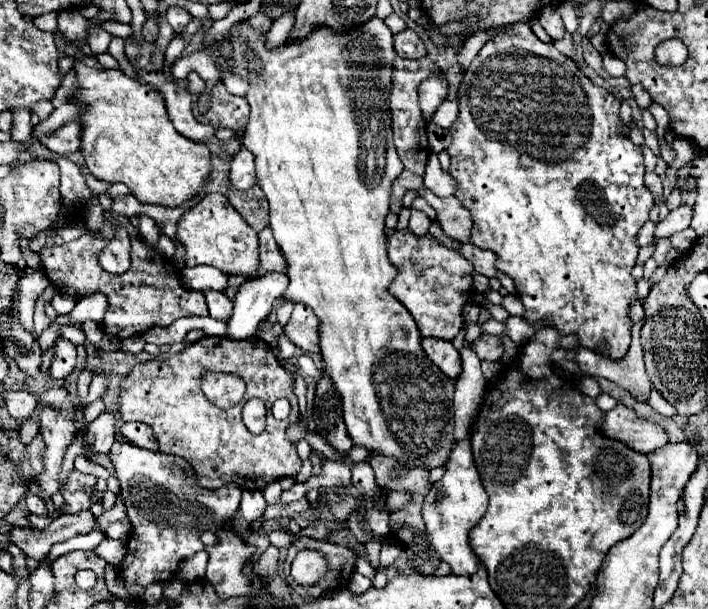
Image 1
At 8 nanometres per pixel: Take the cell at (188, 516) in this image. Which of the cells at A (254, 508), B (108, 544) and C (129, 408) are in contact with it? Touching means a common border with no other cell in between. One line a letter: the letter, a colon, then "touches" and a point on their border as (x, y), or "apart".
A: touches (240, 500)
B: touches (122, 556)
C: touches (209, 487)

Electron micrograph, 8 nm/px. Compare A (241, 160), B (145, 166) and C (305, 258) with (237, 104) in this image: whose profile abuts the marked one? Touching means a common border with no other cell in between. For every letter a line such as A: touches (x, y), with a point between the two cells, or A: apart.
A: apart
B: apart
C: touches (249, 110)

